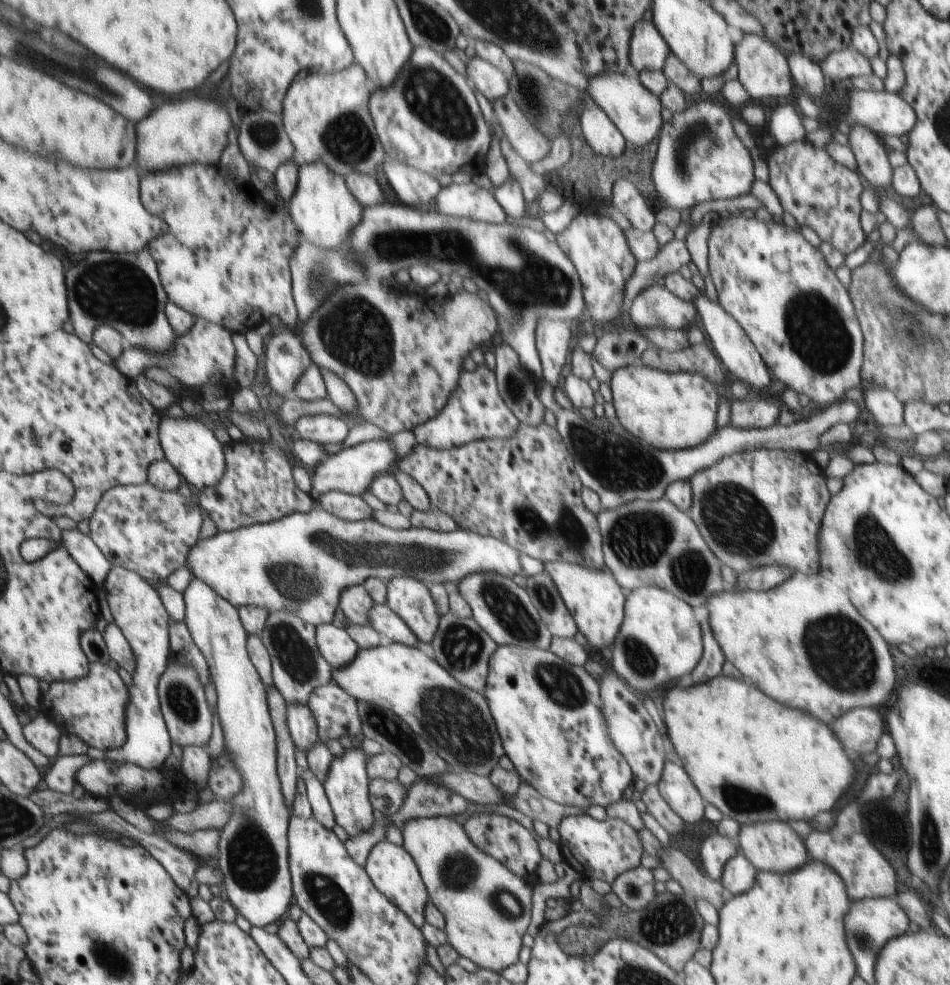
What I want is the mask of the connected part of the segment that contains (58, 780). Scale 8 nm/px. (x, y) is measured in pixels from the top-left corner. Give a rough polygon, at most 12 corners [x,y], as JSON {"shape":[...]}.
{"shape":[[89,755],[60,756],[46,773],[48,788],[74,792],[77,772],[92,764]]}

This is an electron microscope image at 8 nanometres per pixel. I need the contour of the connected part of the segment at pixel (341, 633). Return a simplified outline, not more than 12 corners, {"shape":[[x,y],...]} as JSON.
{"shape":[[319,625],[322,654],[336,669],[360,650],[347,627]]}

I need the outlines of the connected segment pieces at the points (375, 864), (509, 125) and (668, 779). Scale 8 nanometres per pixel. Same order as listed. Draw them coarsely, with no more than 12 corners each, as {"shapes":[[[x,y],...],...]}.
{"shapes":[[[382,840],[365,870],[374,886],[426,924],[428,892],[404,846]],[[510,95],[491,102],[504,136],[528,165],[550,140]],[[677,758],[666,761],[662,798],[686,824],[704,818],[708,802]]]}

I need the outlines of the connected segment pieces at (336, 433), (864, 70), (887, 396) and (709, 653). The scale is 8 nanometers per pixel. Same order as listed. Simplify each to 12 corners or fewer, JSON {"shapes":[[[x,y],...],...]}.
{"shapes":[[[329,415],[302,417],[295,428],[306,440],[344,442],[349,422]],[[854,46],[829,53],[819,65],[831,83],[873,74]],[[864,385],[873,422],[902,424],[904,407],[890,389]],[[705,616],[705,656],[690,674],[694,683],[720,675],[725,653]]]}

